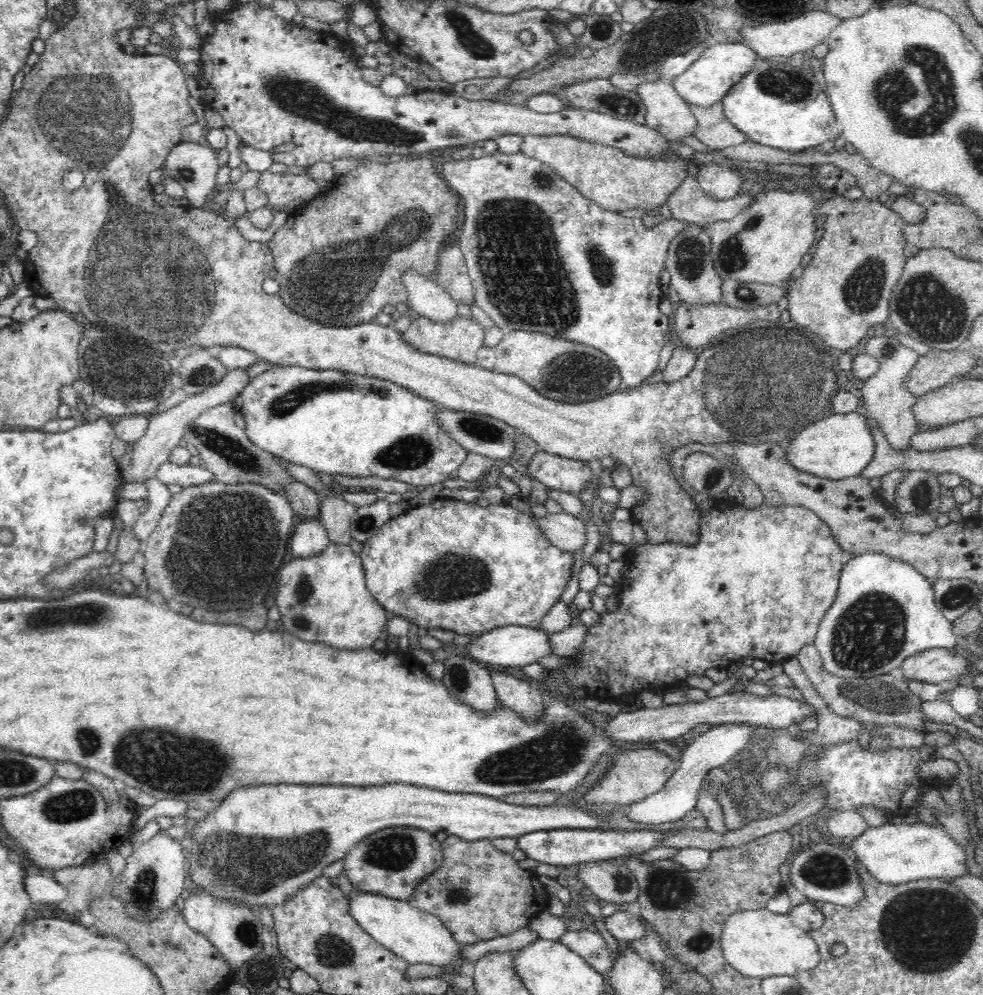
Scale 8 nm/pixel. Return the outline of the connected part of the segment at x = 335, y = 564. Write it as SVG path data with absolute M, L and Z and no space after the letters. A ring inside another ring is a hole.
M330 542L327 550L318 557L294 559L289 556L286 560L292 564L282 566L284 570L280 572L280 586L275 598L281 615L279 624L284 624L290 634L300 640L321 642L336 650L374 646L390 616L368 592L360 554L352 552L348 545ZM296 628L304 628L304 632L294 632Z

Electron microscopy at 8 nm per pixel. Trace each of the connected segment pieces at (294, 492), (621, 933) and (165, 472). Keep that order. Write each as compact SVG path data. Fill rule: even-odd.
M295 480L293 484L285 487L283 495L287 498L288 503L292 505L298 520L320 520L321 499L306 484Z
M633 908L617 910L605 918L606 928L618 941L636 944L639 939L648 936L646 923Z
M168 460L158 468L154 478L166 485L187 488L212 482L215 480L215 475L202 464L178 466Z

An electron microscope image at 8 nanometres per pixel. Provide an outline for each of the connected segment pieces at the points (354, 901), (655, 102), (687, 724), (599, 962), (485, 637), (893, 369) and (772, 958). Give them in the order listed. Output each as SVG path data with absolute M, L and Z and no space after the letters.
M353 890L348 906L350 915L370 936L389 948L394 954L412 964L430 964L442 969L449 968L450 974L466 975L471 969L463 969L461 962L462 943L452 936L447 925L437 916L412 906L408 900L394 900L381 894Z
M672 82L643 83L636 92L646 105L647 127L657 130L668 141L681 142L684 137L695 136L698 121Z
M725 693L710 697L704 702L684 702L660 708L642 707L635 711L621 710L616 718L609 720L601 734L616 742L656 742L678 740L690 732L696 724L721 725L728 723L748 723L771 728L788 728L806 718L817 718L816 708L810 703L779 695L759 697L751 693Z
M566 930L559 941L578 953L597 972L606 975L615 966L615 959L597 930Z
M522 626L499 627L486 632L467 645L468 658L486 666L526 666L536 663L539 658L550 656L549 634L542 629L532 629Z
M885 334L883 336L872 336L865 344L864 349L866 354L873 356L879 362L878 372L862 382L862 385L855 390L859 393L862 400L862 409L867 418L875 424L879 424L879 428L885 434L890 446L894 450L908 450L910 448L910 438L916 434L916 419L912 412L912 407L916 404L918 396L914 396L911 392L908 392L903 386L903 380L908 371L912 370L912 367L916 364L916 361L920 358L920 355L913 351L911 348L905 347L898 341L895 336L888 337Z
M766 907L760 908L760 910L745 910L731 914L724 922L721 946L725 960L744 977L754 979L764 979L777 975L796 976L801 971L817 968L821 960L816 941L809 935L808 931L794 926L790 913L776 914Z

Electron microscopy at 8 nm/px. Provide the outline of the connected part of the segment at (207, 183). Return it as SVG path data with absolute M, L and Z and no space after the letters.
M182 142L172 148L172 151L165 158L163 170L167 173L168 178L176 179L184 187L189 206L208 207L209 199L215 193L216 173L220 170L216 153L206 143L202 146L200 143Z

